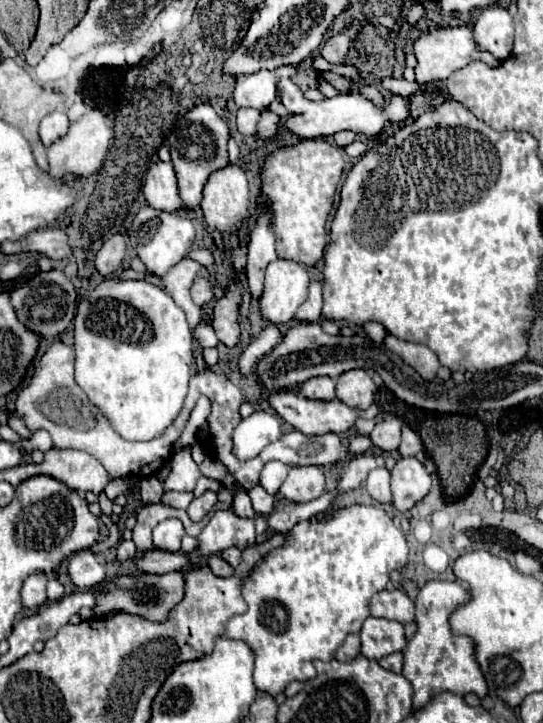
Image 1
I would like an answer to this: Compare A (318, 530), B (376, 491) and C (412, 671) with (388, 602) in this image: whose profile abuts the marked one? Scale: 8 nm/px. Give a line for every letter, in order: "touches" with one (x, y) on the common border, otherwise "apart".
A: touches (371, 600)
B: apart
C: touches (415, 610)

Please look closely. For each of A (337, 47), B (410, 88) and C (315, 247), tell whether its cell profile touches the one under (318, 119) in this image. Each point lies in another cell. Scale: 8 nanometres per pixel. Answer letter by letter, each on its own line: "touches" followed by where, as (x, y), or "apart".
A: apart
B: touches (398, 94)
C: touches (316, 137)

